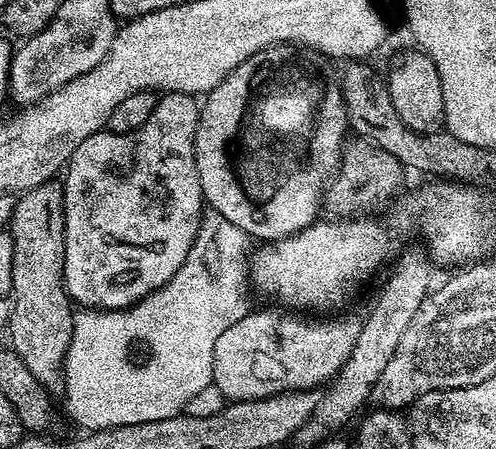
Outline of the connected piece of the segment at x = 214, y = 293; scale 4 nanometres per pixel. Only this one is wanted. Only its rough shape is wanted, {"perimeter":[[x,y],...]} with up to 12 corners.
{"perimeter":[[206,207],[183,266],[78,311],[68,419],[182,415],[251,310],[251,237]]}

